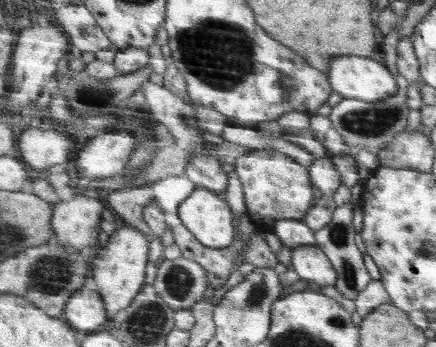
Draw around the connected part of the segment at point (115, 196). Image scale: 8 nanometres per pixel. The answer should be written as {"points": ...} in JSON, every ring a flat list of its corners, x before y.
{"points":[[150,183,144,187,130,190,111,191,107,193,108,206,112,207,123,219,123,223,144,229,148,237,153,237,154,231,145,219,145,209,152,200,157,199,157,185]]}

